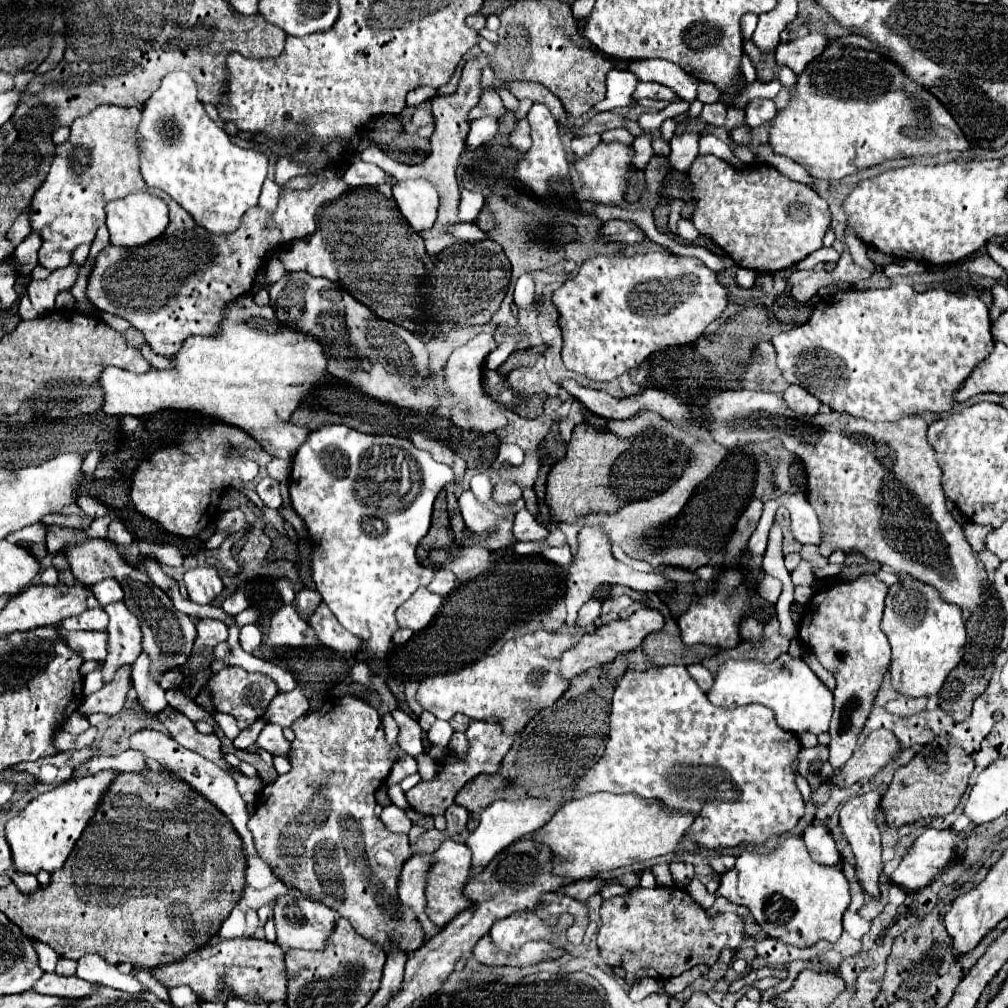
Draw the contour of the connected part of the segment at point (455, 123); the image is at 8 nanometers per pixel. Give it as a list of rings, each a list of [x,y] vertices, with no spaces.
[[[480,54],[476,58],[470,58],[462,70],[462,76],[460,76],[460,82],[458,82],[458,88],[454,94],[448,94],[448,96],[438,96],[432,100],[432,114],[436,114],[436,130],[432,134],[432,152],[430,156],[418,164],[418,166],[406,166],[406,164],[398,164],[396,160],[392,160],[388,154],[384,154],[378,146],[370,146],[366,148],[364,152],[360,152],[360,158],[364,162],[372,162],[376,166],[380,166],[384,172],[392,174],[396,180],[408,180],[408,178],[426,178],[430,180],[438,192],[440,192],[440,208],[438,208],[438,220],[436,224],[430,228],[430,230],[424,230],[420,232],[420,236],[424,238],[424,244],[426,244],[426,252],[430,256],[436,256],[440,254],[442,250],[446,250],[450,244],[456,244],[460,242],[458,238],[454,238],[450,232],[448,232],[448,226],[454,226],[458,224],[458,202],[460,202],[460,190],[458,190],[458,184],[456,184],[456,176],[454,176],[454,168],[458,164],[458,158],[462,154],[462,148],[464,148],[464,142],[466,142],[466,134],[468,134],[468,122],[466,122],[466,116],[468,116],[468,100],[474,100],[478,98],[478,86],[480,86],[480,70],[484,66],[490,66],[490,60],[486,58],[486,54]]]

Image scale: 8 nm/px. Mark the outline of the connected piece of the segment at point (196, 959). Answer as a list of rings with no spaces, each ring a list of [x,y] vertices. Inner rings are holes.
[[[232,938],[220,940],[212,946],[212,954],[202,958],[200,952],[192,952],[176,962],[160,966],[164,972],[160,976],[160,984],[166,988],[174,986],[190,986],[200,1000],[206,1002],[226,1002],[230,996],[242,998],[246,1002],[278,1002],[286,996],[286,972],[282,966],[284,950],[278,944],[270,944],[268,940],[258,938]]]

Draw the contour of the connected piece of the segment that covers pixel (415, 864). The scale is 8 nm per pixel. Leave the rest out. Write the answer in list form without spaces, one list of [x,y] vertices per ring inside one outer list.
[[[432,852],[430,854],[422,854],[422,856],[412,856],[410,860],[406,860],[404,866],[402,866],[400,882],[398,882],[400,902],[414,912],[414,916],[422,924],[424,936],[428,940],[434,938],[438,932],[442,932],[442,926],[430,922],[430,918],[424,912],[424,906],[426,906],[424,872],[426,872],[426,864],[430,864],[430,856],[432,856]]]

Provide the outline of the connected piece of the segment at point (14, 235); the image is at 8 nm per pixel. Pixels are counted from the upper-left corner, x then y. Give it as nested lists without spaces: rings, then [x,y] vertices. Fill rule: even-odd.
[[[28,206],[22,214],[18,214],[16,222],[12,224],[12,228],[10,228],[10,232],[8,232],[8,240],[12,240],[14,244],[20,244],[20,242],[32,232],[30,214],[32,214],[32,208],[30,208],[30,206]]]

